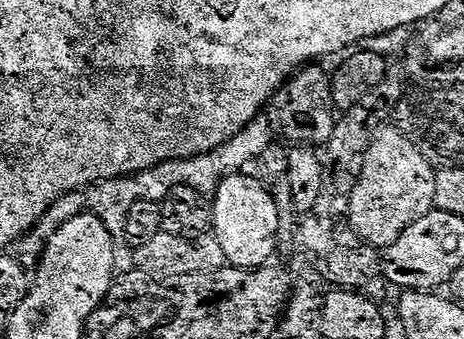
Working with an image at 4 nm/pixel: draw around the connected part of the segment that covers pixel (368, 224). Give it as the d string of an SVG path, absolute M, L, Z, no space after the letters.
M389 131L374 146L373 151L366 151L363 159L362 173L359 181L348 200L349 228L357 239L362 239L372 244L378 250L384 251L398 241L409 225L414 224L428 213L435 210L434 179L428 169L428 165L422 161L422 157L412 149L412 145L405 137L398 137L396 133Z

